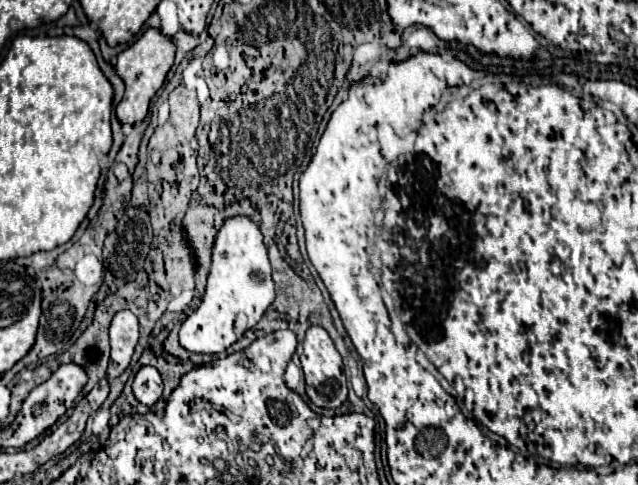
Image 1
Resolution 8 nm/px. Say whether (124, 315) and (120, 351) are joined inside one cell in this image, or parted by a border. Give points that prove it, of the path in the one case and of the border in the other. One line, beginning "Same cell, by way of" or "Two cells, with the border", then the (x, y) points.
Same cell, by way of (123, 355)

